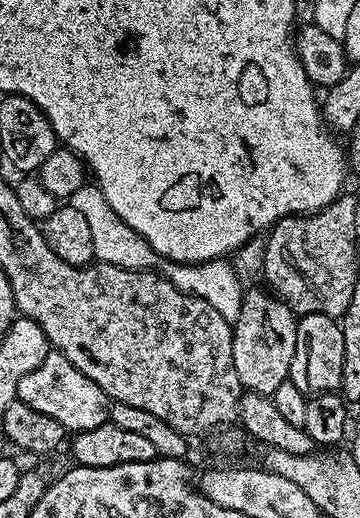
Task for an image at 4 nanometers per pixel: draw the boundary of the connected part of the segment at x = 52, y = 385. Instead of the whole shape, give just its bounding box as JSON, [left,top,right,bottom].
[18,351,111,433]

